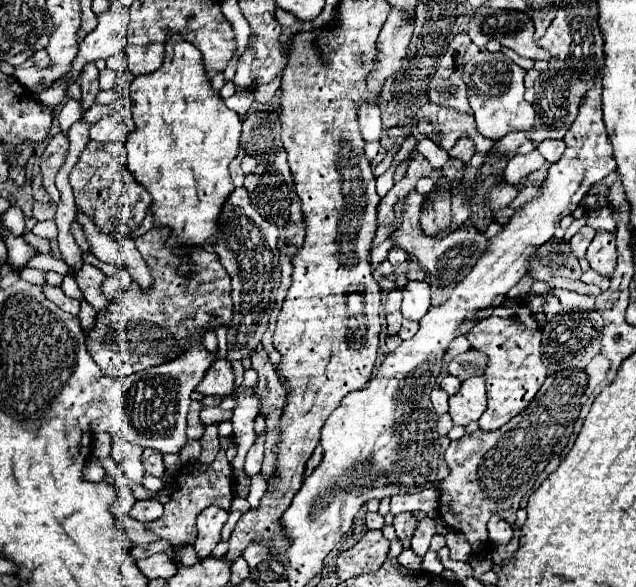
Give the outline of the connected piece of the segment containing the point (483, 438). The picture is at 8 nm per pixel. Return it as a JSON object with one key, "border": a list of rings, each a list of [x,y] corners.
{"border":[[[583,371],[555,373],[545,379],[539,395],[529,407],[505,423],[501,429],[483,433],[475,431],[463,435],[445,451],[445,461],[451,469],[449,477],[439,481],[441,501],[439,513],[449,527],[461,531],[471,543],[473,551],[487,549],[485,525],[491,515],[501,515],[507,523],[515,523],[521,499],[535,487],[537,477],[547,467],[553,455],[561,455],[581,409],[581,397],[587,389],[587,375]]]}

